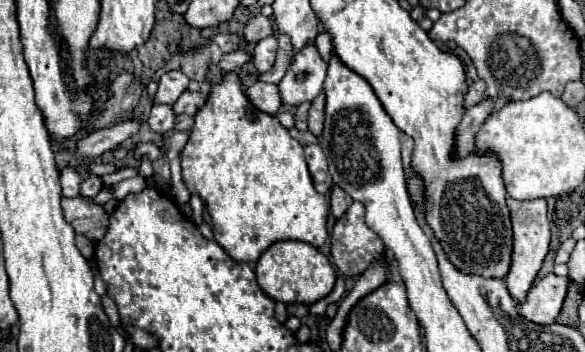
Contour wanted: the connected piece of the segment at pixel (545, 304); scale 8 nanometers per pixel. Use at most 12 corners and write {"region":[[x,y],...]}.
{"region":[[547,275],[537,281],[519,313],[551,325],[567,295],[569,279]]}

